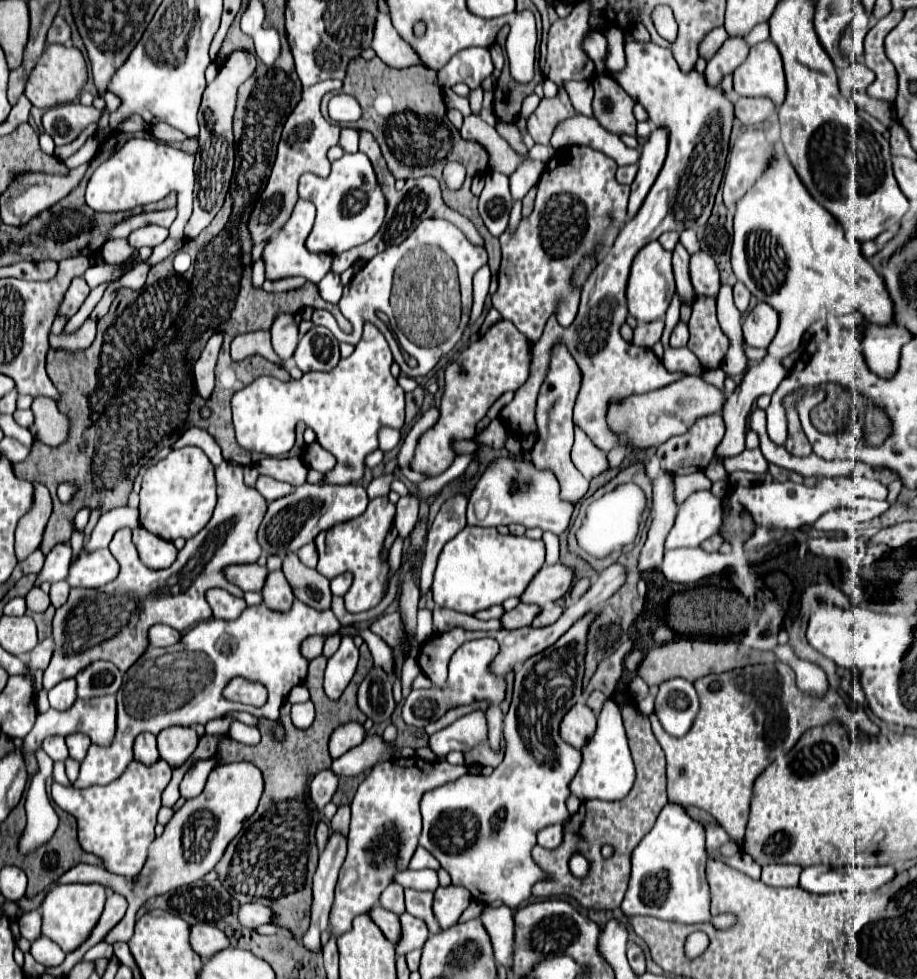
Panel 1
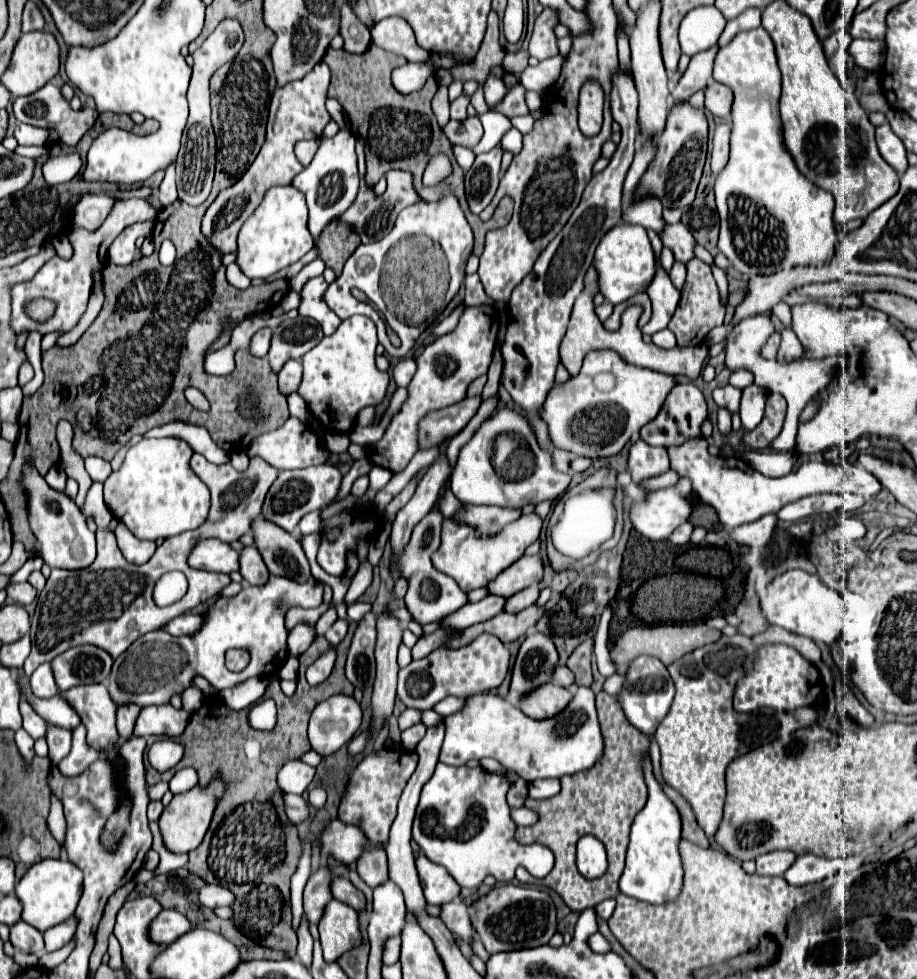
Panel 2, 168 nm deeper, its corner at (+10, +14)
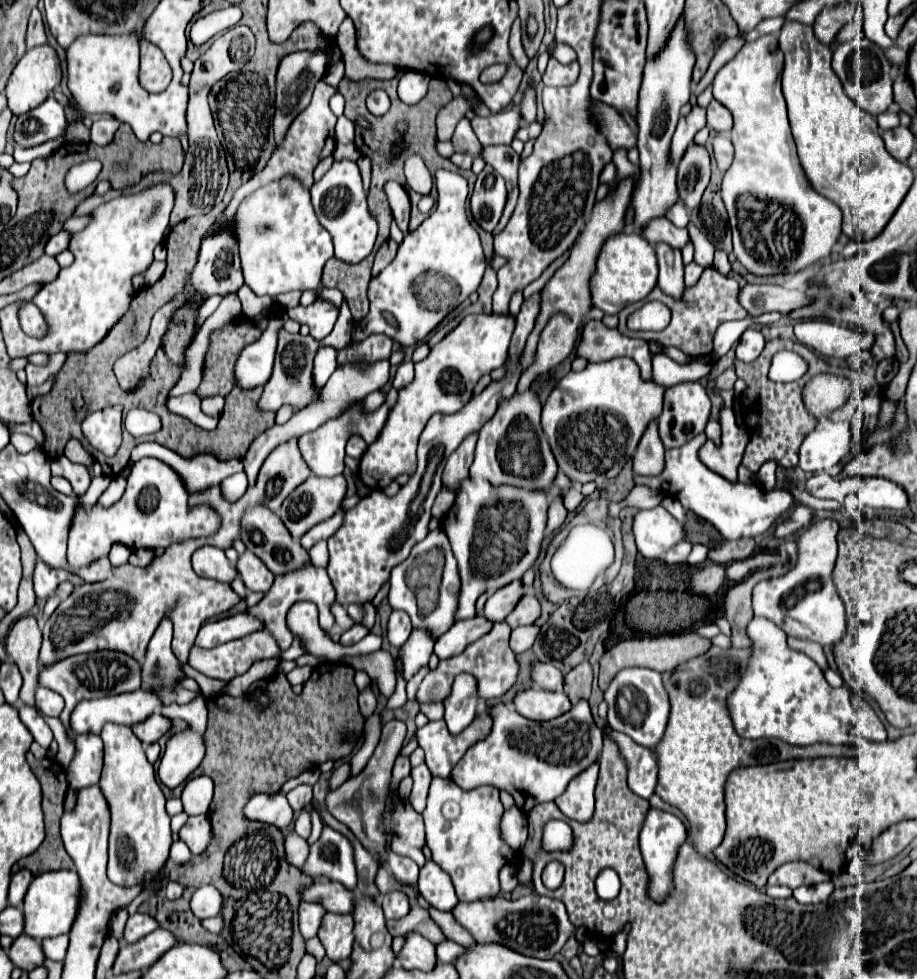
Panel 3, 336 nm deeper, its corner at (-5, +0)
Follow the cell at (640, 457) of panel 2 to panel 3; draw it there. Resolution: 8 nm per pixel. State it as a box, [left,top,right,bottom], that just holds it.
[634,420,664,476]

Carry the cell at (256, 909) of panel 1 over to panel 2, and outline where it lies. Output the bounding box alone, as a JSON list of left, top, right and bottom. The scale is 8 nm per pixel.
[199,884,235,908]

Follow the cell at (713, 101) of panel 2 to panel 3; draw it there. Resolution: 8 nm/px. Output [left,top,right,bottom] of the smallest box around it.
[706,100,732,132]

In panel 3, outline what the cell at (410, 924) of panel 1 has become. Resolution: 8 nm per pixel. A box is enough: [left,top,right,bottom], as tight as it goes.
[380,892,410,918]

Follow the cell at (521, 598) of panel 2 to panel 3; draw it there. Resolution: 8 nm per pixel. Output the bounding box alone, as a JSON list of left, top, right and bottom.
[506,592,540,628]

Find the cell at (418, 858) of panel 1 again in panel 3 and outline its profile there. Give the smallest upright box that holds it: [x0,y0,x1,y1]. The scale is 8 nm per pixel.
[300,824,356,890]

